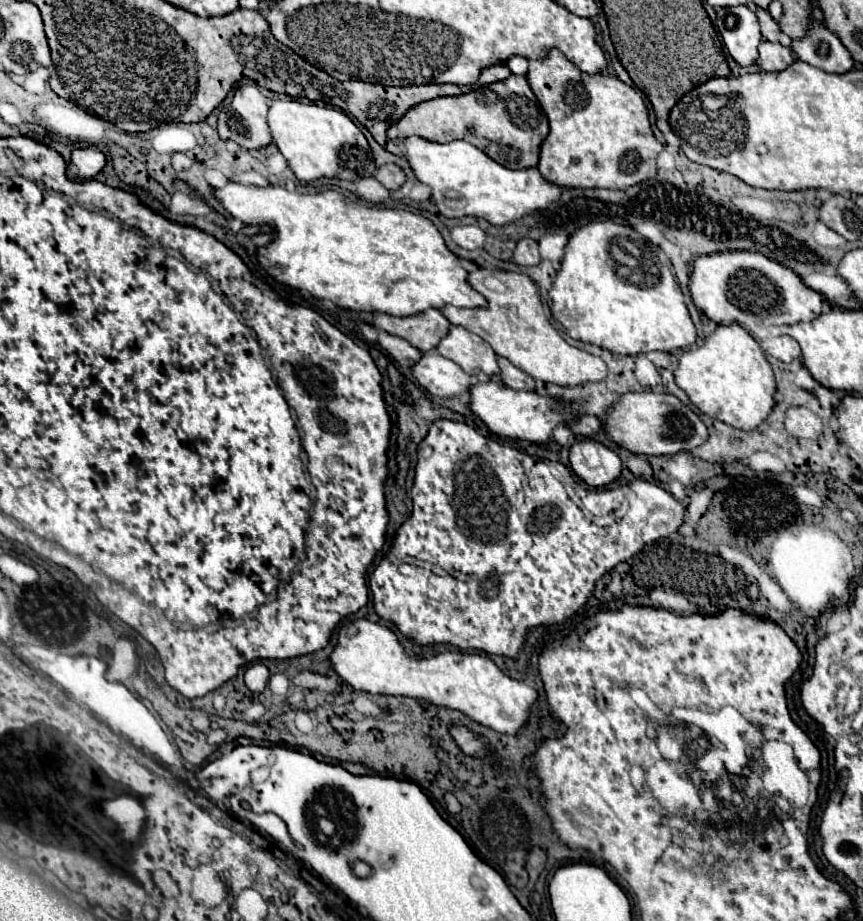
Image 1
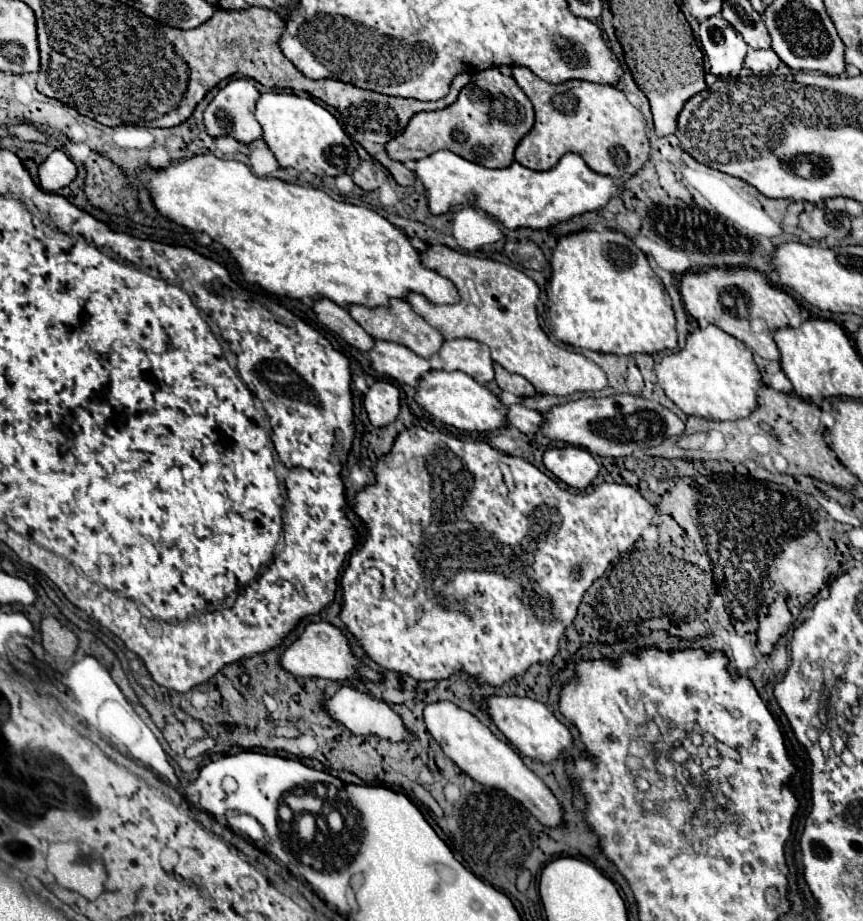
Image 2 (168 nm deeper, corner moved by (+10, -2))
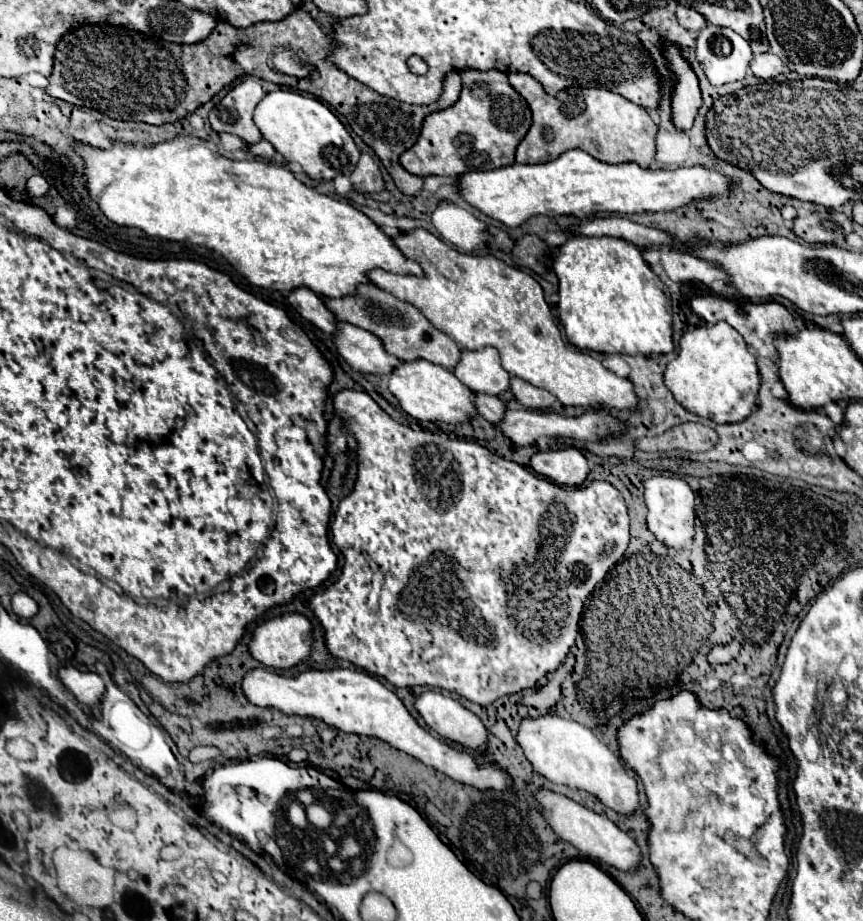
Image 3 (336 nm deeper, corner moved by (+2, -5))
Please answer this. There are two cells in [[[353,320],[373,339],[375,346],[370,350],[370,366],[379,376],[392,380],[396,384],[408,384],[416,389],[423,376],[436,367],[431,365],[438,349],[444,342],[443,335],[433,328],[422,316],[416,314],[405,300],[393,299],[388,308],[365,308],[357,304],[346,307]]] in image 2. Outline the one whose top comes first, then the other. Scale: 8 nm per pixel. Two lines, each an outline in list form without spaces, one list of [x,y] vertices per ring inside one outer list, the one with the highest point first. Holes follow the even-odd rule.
[[[393,299],[390,301],[388,308],[377,307],[375,309],[365,308],[357,304],[346,307],[353,320],[361,326],[375,340],[383,340],[386,342],[393,342],[394,344],[401,344],[413,350],[415,354],[423,358],[433,360],[437,354],[438,349],[444,342],[443,335],[433,328],[422,316],[416,314],[405,300]]]
[[[375,340],[375,346],[368,353],[370,366],[379,376],[396,384],[408,384],[416,389],[423,376],[436,367],[433,360],[415,354],[401,344]]]

